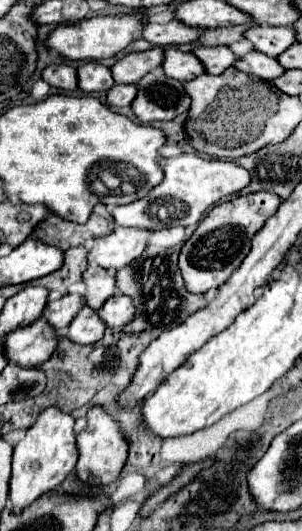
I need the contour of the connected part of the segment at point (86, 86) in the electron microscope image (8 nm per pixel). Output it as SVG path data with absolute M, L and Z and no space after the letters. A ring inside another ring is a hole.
M85 63L77 67L77 85L81 91L109 91L113 87L113 77L109 67L99 63Z

